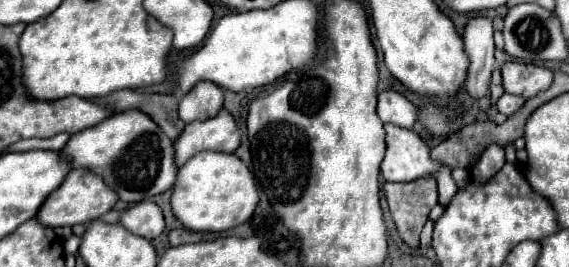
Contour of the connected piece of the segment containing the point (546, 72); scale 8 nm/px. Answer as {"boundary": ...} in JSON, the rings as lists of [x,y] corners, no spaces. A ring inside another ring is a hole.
{"boundary":[[[507,61],[501,67],[501,77],[503,77],[503,87],[507,93],[529,99],[551,85],[553,71],[533,63]]]}

